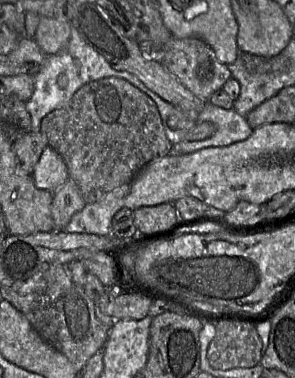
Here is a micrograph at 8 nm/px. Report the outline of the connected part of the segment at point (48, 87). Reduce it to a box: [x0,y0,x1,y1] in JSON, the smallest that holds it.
[25,27,176,133]

